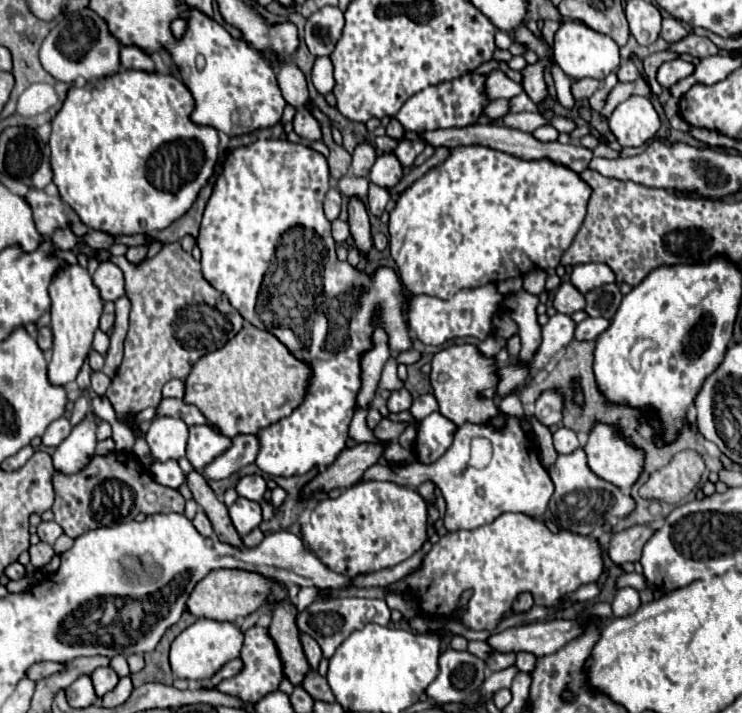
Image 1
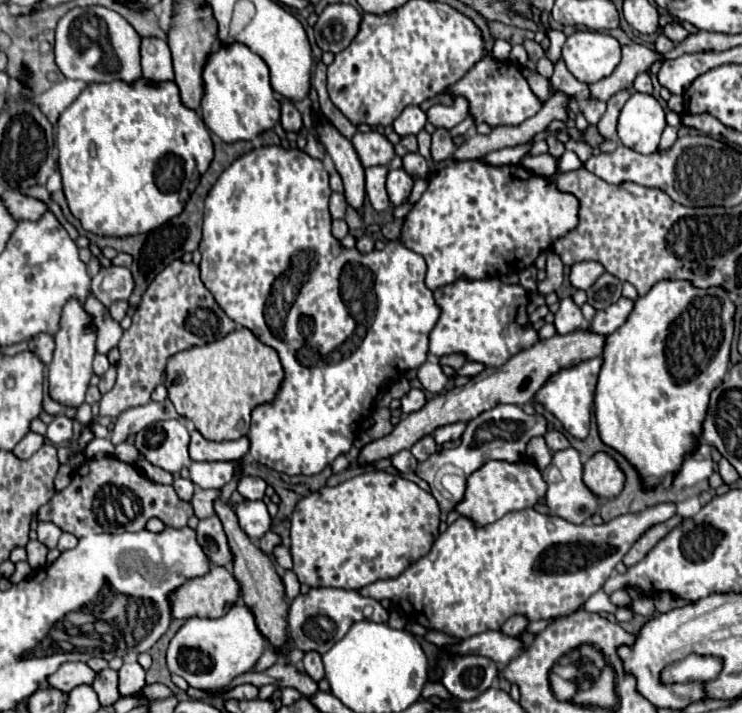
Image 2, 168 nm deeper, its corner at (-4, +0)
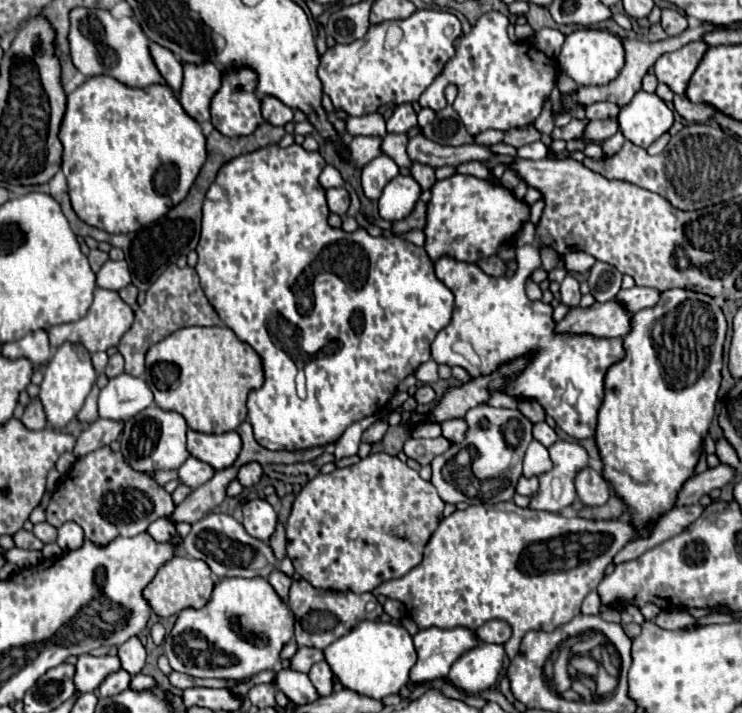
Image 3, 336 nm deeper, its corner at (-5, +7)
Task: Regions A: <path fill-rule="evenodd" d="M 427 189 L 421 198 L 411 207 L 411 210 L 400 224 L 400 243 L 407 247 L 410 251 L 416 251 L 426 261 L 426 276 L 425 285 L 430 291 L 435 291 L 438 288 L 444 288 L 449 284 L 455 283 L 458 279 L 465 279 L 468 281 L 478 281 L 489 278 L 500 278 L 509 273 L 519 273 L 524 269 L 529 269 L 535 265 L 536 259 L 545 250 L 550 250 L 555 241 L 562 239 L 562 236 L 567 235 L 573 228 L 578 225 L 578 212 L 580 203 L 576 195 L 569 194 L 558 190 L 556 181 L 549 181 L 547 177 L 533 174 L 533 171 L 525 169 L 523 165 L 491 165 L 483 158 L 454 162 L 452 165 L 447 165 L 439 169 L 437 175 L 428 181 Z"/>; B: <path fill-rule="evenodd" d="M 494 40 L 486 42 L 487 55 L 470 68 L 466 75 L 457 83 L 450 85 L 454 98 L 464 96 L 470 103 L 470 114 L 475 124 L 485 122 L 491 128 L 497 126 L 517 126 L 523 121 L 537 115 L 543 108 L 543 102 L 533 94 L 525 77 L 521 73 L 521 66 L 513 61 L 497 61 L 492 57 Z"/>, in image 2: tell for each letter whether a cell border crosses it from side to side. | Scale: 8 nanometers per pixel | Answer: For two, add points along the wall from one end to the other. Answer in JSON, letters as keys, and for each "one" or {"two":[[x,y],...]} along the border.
{"A":"one","B":"one"}

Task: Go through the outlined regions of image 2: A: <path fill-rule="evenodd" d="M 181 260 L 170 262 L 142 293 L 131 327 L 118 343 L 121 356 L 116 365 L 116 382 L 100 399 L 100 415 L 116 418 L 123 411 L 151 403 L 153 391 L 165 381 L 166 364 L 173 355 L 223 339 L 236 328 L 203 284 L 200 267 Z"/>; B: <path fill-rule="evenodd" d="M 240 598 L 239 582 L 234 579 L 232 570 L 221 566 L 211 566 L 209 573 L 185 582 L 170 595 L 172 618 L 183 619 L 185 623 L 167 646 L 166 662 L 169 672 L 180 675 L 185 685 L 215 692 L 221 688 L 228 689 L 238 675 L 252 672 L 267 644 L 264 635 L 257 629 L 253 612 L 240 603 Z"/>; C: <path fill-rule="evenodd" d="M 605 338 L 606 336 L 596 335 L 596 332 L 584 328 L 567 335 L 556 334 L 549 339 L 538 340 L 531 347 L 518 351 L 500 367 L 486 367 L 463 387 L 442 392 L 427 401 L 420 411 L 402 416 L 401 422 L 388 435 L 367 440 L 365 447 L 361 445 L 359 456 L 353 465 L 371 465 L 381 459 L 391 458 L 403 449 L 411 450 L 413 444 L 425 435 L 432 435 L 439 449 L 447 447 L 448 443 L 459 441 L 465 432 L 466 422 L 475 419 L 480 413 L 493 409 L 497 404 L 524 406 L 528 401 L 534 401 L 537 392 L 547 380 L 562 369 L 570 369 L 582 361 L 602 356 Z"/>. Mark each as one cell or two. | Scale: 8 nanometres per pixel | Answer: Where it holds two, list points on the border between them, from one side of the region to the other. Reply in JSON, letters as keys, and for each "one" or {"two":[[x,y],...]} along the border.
{"A":"one","B":{"two":[[240,603],[234,603],[219,618],[190,616],[185,620]]},"C":{"two":[[465,422],[449,422],[446,425],[439,426],[432,434]]}}

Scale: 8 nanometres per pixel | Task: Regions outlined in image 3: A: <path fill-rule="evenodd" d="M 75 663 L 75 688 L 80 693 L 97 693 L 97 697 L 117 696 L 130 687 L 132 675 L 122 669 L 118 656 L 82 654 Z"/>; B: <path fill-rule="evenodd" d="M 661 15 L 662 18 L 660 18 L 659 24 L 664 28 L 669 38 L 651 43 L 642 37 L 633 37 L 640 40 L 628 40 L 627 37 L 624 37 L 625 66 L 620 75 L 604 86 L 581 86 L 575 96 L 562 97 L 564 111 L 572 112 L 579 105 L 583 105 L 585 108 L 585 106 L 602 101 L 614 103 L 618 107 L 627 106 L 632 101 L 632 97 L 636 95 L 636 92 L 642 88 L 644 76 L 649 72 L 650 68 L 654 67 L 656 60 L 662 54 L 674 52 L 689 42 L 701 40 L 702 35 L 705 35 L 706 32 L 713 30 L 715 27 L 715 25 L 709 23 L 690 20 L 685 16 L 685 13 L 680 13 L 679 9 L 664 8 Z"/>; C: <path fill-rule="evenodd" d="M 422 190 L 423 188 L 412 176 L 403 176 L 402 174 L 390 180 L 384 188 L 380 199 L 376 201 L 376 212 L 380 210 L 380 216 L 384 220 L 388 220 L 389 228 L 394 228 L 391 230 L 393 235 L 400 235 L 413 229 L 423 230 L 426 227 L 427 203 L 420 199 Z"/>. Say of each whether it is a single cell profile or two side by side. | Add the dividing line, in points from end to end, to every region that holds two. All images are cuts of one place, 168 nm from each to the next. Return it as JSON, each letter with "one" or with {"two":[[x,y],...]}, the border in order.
{"A":{"two":[[122,669],[110,673],[99,684],[96,691]]},"B":{"two":[[690,20],[684,31],[669,37]]},"C":{"two":[[419,198],[413,210],[406,217],[389,225]]}}

